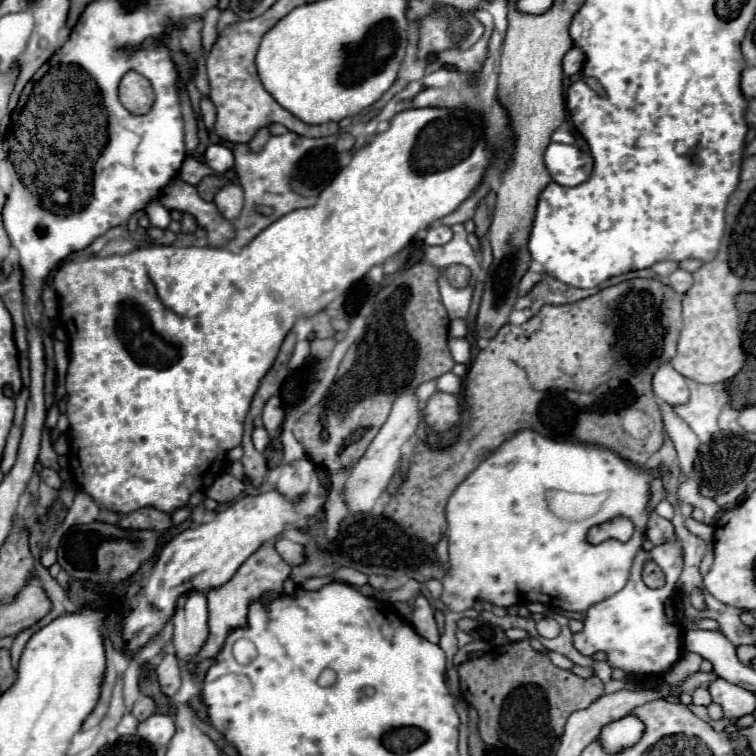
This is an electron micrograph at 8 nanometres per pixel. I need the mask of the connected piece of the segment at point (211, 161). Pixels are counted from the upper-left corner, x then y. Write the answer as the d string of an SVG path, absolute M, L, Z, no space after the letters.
M210 144L206 154L204 154L204 160L218 174L222 174L222 172L226 172L226 170L230 170L234 166L232 150L226 148L224 144Z

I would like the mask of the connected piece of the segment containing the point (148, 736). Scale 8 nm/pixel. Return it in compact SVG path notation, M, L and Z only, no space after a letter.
M152 714L138 724L136 734L152 746L164 746L174 736L174 718L166 714Z

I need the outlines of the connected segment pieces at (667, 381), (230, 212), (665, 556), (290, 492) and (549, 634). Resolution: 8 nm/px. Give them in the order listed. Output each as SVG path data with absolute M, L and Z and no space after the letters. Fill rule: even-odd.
M670 362L658 366L658 370L652 378L652 386L654 386L654 394L672 406L686 404L690 398L686 378L682 374L678 374Z
M230 182L226 186L222 186L216 194L214 194L214 204L218 206L220 214L228 220L234 220L240 210L242 210L242 202L244 202L244 190L240 184Z
M678 538L666 540L660 546L654 546L650 552L644 552L644 550L638 552L626 586L614 596L610 596L608 600L602 600L588 608L584 618L584 630L574 634L576 650L584 656L592 656L598 650L606 652L608 664L612 668L622 670L628 678L668 672L672 664L678 662L680 648L682 648L682 632L678 626L676 606L672 606L674 604L672 594L674 594L678 576L682 572L682 564L684 564L684 552ZM648 558L652 558L666 574L666 586L658 590L646 588L640 576L642 564Z
M302 456L300 460L290 462L290 464L282 464L280 480L276 488L290 500L296 500L300 494L308 490L314 472L316 472L316 464L308 456Z
M542 618L536 622L536 630L544 638L556 638L560 634L560 624L554 618Z

